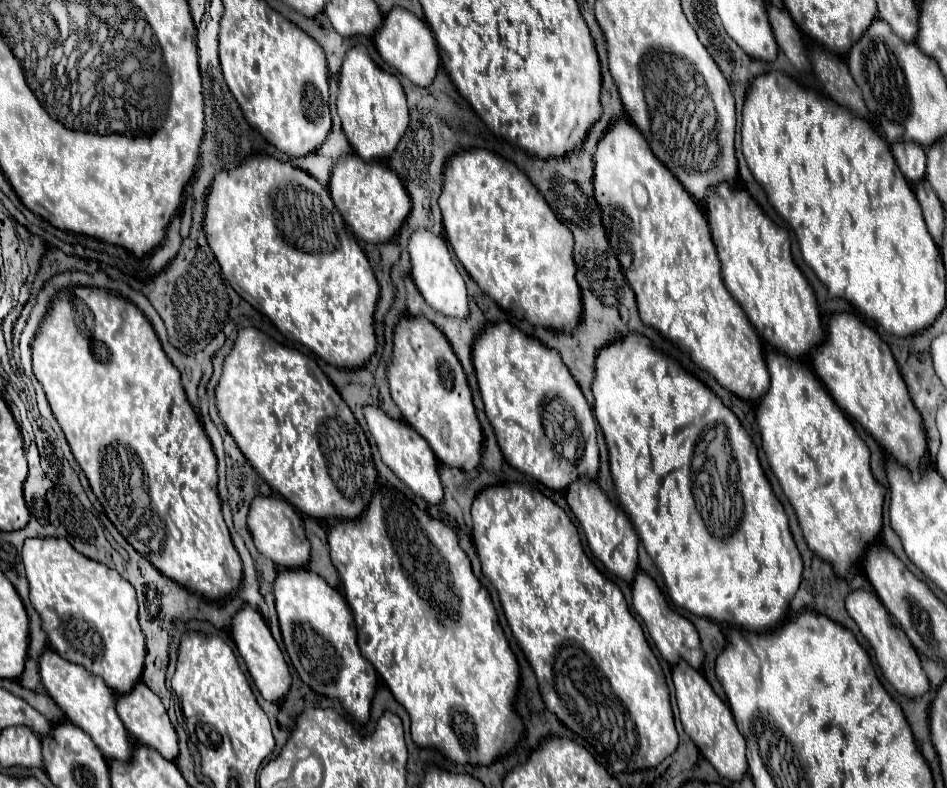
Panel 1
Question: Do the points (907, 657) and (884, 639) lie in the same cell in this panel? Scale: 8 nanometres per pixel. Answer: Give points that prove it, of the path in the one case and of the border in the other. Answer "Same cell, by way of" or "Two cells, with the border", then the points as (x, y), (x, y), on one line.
Same cell, by way of (905, 655), (891, 658)

